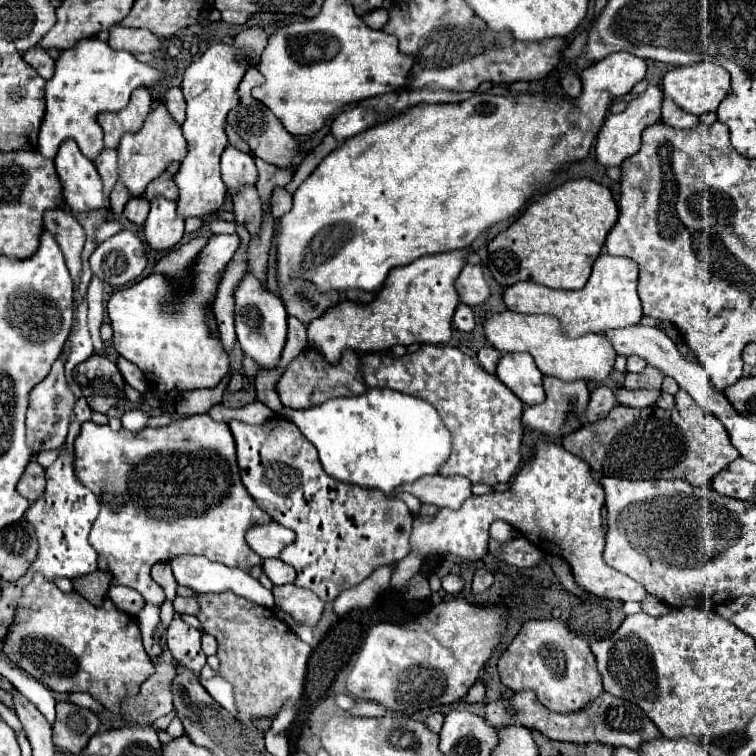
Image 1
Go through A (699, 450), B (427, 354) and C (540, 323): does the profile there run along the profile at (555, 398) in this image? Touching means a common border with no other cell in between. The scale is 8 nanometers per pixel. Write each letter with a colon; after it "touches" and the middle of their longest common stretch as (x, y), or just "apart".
A: touches (572, 432)
B: touches (521, 418)
C: touches (565, 380)

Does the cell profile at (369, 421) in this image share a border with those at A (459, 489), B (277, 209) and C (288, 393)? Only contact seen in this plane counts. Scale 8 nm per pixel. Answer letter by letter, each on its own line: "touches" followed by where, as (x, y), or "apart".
A: touches (413, 482)
B: apart
C: touches (325, 401)

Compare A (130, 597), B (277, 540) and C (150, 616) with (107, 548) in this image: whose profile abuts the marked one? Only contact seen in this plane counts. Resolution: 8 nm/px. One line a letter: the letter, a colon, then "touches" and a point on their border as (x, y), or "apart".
A: touches (133, 589)
B: touches (246, 541)
C: touches (153, 605)

